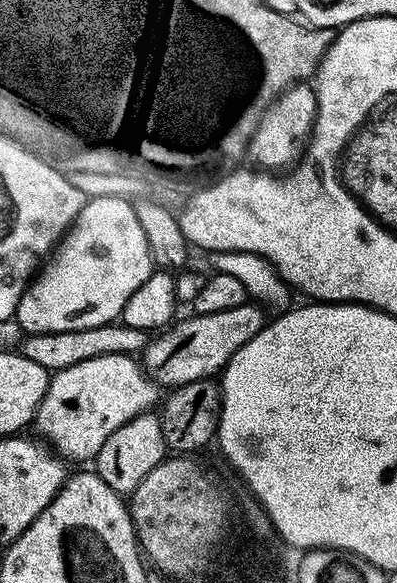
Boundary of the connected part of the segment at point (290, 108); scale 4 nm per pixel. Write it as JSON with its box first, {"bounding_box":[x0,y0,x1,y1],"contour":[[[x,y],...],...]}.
{"bounding_box":[249,82,317,173],"contour":[[[309,82],[294,84],[266,110],[266,116],[260,121],[256,133],[250,138],[249,158],[254,158],[259,163],[257,164],[259,168],[269,169],[274,173],[297,164],[302,157],[302,152],[306,150],[317,117],[317,90]]]}

